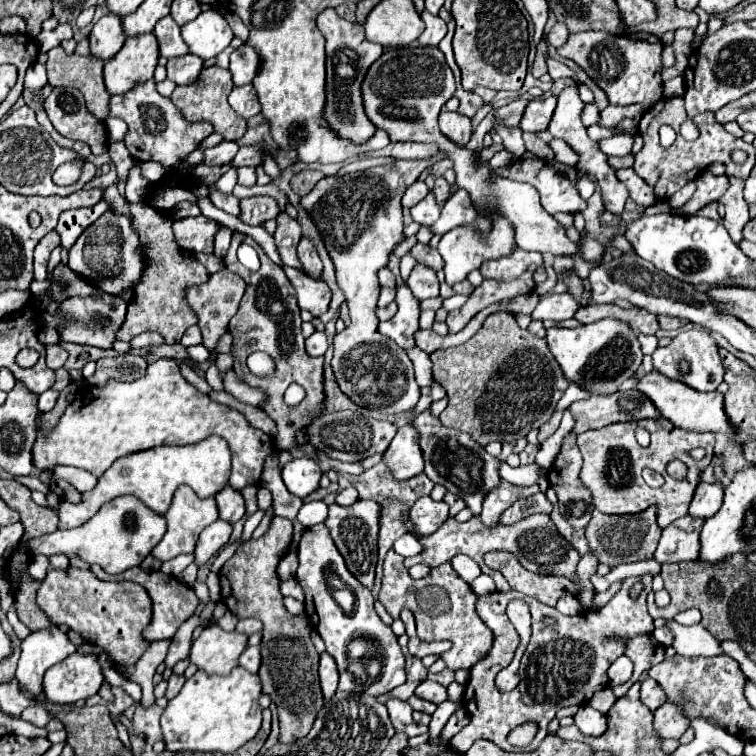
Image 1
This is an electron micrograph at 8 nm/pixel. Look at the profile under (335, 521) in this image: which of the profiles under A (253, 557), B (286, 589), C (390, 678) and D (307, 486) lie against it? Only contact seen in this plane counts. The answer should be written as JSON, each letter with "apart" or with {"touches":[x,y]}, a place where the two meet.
{"A":"apart","B":"apart","C":{"touches":[343,558]},"D":"apart"}

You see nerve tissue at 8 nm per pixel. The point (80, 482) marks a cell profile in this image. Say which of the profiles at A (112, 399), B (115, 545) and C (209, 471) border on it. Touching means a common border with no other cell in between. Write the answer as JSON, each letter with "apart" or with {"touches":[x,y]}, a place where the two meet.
{"A":{"touches":[77,468]},"B":"apart","C":{"touches":[92,488]}}

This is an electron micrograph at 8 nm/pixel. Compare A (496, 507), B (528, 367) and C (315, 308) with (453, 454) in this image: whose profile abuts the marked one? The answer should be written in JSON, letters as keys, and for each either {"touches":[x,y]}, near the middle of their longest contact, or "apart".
{"A":{"touches":[485,496]},"B":{"touches":[461,430]},"C":"apart"}

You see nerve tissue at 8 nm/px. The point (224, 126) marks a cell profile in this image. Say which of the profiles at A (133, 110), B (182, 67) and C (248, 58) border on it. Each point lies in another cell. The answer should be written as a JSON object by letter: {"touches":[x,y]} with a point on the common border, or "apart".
{"A":{"touches":[190,120]},"B":{"touches":[193,81]},"C":{"touches":[231,77]}}

